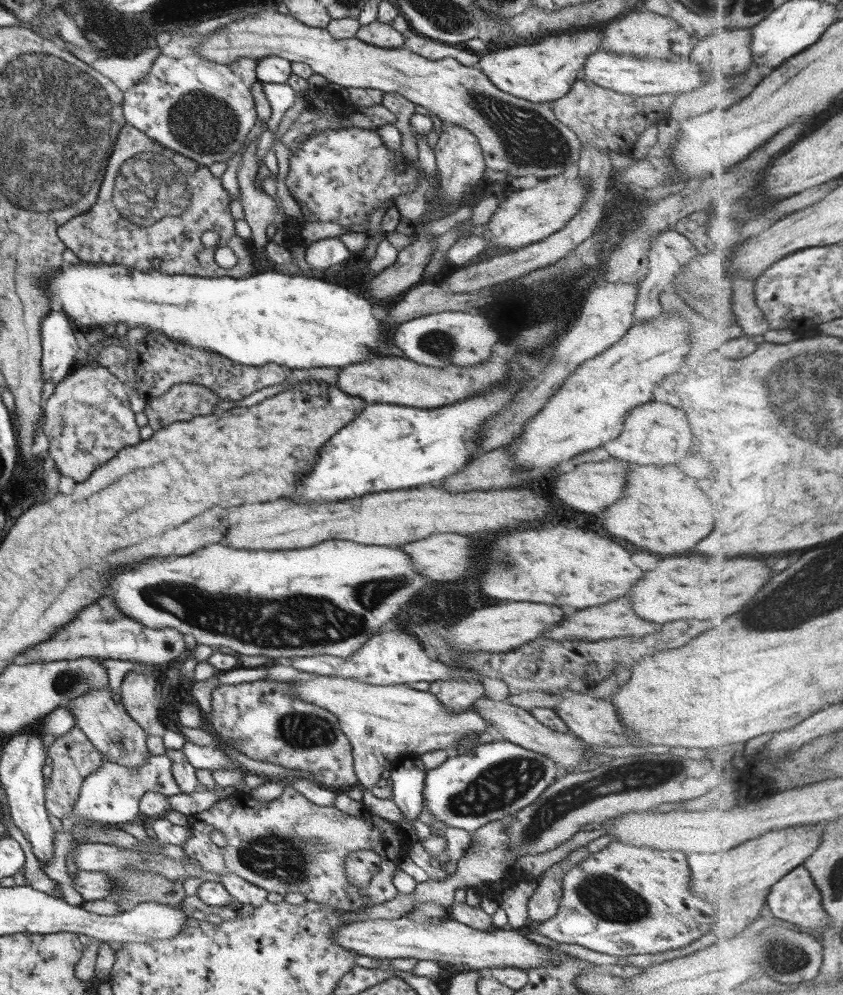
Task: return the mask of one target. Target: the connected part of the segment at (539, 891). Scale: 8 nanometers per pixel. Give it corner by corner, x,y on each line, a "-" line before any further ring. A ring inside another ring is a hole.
581,846
571,851
566,858
546,869
538,878
539,882
529,898
527,911
532,922
542,923
557,913
563,895
563,876
570,868
589,856
588,846

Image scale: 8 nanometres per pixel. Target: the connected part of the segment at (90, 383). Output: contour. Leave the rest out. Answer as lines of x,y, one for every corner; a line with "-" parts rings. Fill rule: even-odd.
83,363
60,381
44,402
42,428
48,439
49,455
61,475
84,483
92,472
117,456
124,447
141,442
140,427
130,408
126,384
108,367

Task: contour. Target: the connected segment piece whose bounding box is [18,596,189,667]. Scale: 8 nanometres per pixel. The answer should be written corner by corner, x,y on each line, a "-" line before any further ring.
104,596
83,608
79,615
63,626
48,641
26,649
22,655
30,662
56,662
56,660
75,660
94,658
132,661
150,666
172,663
174,659
189,652
184,635
175,628
155,629
145,627
141,622
128,618
110,598

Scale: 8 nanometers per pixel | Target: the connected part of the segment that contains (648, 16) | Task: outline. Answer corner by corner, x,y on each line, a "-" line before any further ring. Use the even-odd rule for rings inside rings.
642,8
606,23
601,36
601,50
619,55
634,55
637,58
665,58
672,54
688,56
697,43
672,17

